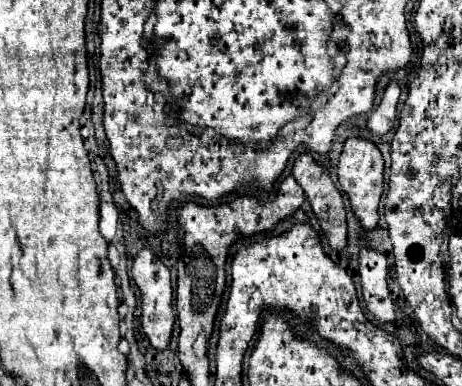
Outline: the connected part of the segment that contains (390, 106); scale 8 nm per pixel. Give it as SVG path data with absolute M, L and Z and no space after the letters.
M390 80L390 84L386 86L382 100L378 104L378 108L372 110L370 118L368 118L368 128L374 134L386 134L396 120L396 104L398 104L398 96L400 96L400 86L396 80Z

